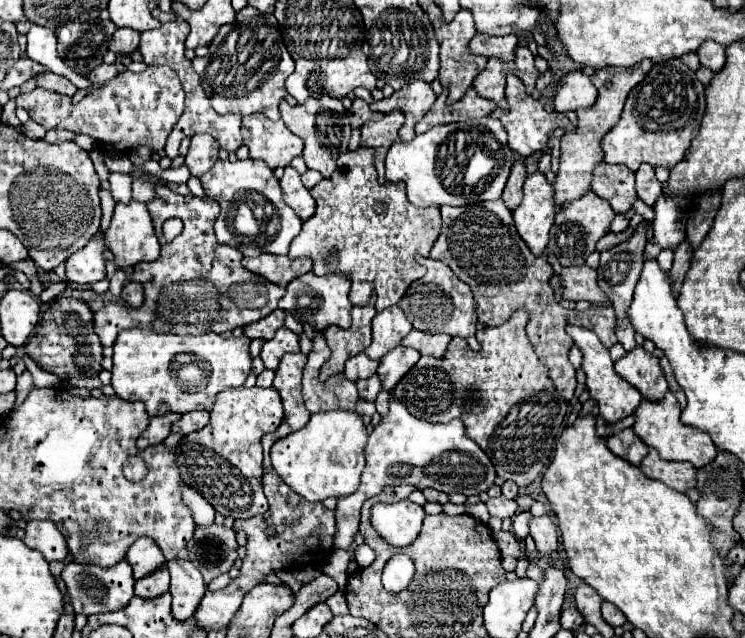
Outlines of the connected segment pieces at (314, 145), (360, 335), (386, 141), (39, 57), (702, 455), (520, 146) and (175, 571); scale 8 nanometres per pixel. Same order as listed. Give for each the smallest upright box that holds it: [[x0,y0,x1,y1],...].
[[279,96,351,178],[321,306,375,380],[361,110,405,182],[27,26,79,82],[633,390,717,468],[501,74,569,156],[167,558,207,620]]

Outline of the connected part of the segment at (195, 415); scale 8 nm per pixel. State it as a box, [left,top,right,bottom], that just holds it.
[171,410,209,434]

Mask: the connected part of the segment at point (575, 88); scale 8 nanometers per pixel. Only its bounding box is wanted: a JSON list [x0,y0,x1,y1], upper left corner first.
[553,72,597,112]

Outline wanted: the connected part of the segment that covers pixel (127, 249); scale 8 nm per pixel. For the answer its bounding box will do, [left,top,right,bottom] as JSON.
[105,200,159,268]

